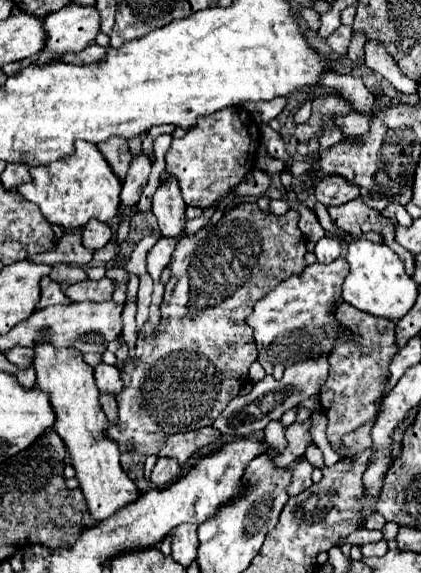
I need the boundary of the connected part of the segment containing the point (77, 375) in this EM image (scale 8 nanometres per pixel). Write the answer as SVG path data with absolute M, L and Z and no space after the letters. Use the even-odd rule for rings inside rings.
M37 344L33 368L37 372L37 386L51 398L53 410L57 414L55 432L63 438L71 454L71 464L77 472L79 488L85 494L91 516L95 520L105 520L121 506L133 502L139 496L139 490L119 464L121 454L117 444L105 436L109 420L99 406L93 368L85 364L81 352L73 352L71 348L53 348L51 344Z

